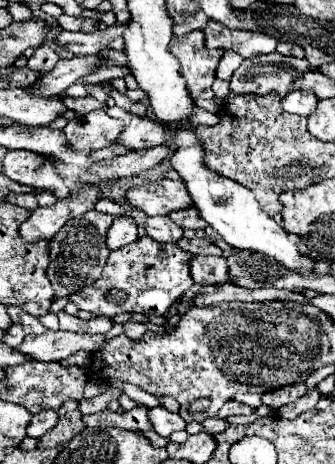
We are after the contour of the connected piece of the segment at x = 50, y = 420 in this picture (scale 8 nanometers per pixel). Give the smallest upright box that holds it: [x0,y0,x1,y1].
[28,410,58,438]

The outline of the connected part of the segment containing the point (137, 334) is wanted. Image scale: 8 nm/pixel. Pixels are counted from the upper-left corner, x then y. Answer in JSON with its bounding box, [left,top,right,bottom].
[124,322,146,340]

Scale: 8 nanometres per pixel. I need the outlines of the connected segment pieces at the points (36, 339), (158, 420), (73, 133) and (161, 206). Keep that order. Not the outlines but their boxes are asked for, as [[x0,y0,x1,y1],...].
[[18,330,106,362],[148,406,186,436],[64,108,124,152],[126,180,194,216]]

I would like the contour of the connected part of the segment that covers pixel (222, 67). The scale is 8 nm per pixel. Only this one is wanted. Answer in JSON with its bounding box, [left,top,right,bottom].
[216,52,244,80]

